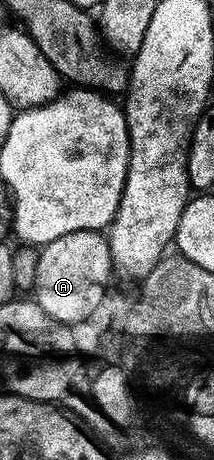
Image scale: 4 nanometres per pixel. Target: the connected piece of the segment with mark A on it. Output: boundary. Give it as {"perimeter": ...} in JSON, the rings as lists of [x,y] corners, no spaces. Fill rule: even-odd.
{"perimeter":[[[97,230],[69,232],[69,236],[57,236],[57,240],[53,240],[48,246],[39,250],[33,298],[53,320],[74,324],[92,315],[97,304],[101,302],[101,298],[108,292],[107,281],[110,278],[113,278],[113,267],[107,234]]]}

